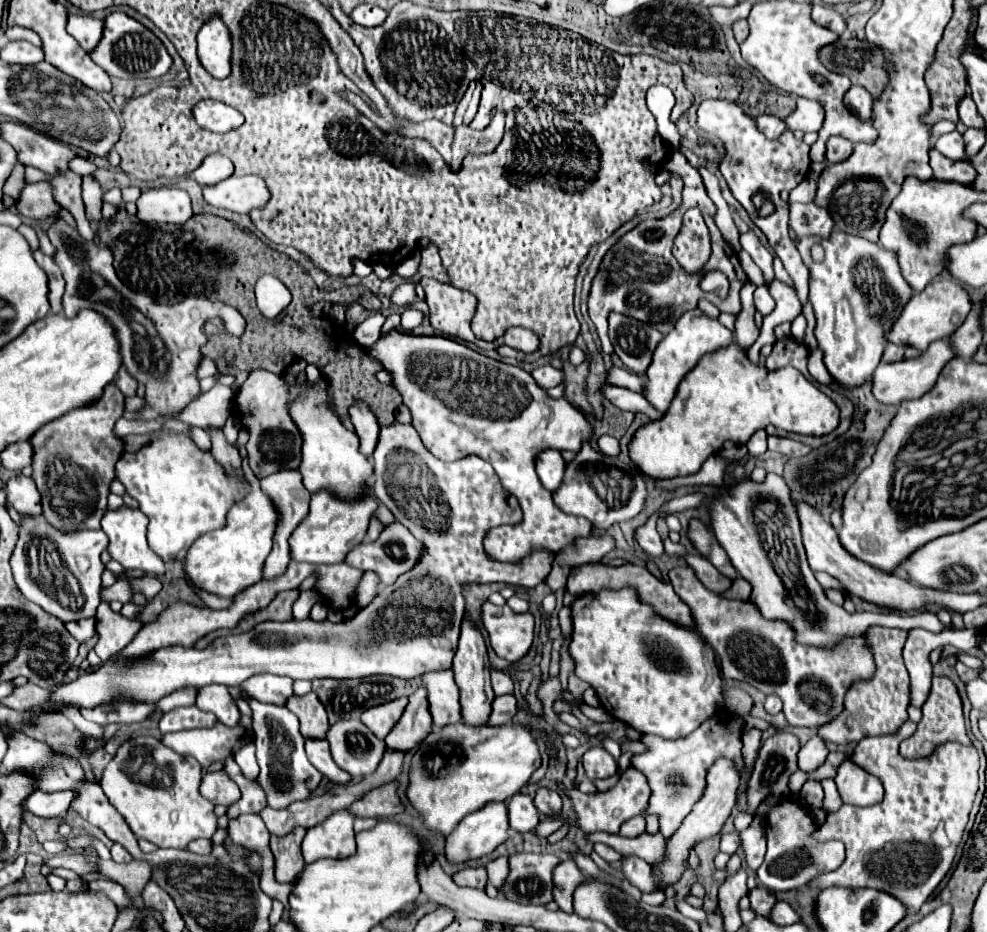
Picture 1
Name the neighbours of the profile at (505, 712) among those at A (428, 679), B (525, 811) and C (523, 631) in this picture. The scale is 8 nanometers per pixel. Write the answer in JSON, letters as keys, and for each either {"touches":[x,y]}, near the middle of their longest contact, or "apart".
{"A":"apart","B":"apart","C":"apart"}

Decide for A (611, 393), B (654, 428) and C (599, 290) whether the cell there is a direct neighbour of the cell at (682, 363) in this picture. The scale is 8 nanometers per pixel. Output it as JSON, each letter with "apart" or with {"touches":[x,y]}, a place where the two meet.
{"A":{"touches":[651,404]},"B":{"touches":[695,366]},"C":{"touches":[678,319]}}

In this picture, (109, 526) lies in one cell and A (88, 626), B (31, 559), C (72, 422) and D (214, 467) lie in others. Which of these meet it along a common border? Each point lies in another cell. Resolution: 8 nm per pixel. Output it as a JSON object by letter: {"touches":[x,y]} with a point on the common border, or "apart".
{"A":"apart","B":{"touches":[107,537]},"C":{"touches":[101,519]},"D":{"touches":[146,537]}}

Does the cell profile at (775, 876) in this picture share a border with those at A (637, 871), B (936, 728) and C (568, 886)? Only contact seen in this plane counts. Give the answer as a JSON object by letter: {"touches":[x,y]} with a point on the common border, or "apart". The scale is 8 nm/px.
{"A":"apart","B":"apart","C":"apart"}

